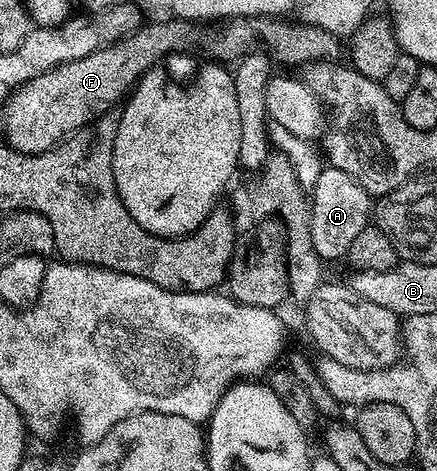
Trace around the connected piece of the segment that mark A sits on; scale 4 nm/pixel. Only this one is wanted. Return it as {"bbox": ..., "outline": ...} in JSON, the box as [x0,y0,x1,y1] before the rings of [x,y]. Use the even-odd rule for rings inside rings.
{"bbox":[309,166,374,261],"outline":[[[324,166],[311,184],[309,228],[313,250],[321,261],[343,261],[354,243],[354,238],[358,238],[358,234],[362,234],[362,230],[370,222],[374,212],[373,197],[361,184],[354,182],[350,174],[342,174],[342,170],[331,166]]]}

